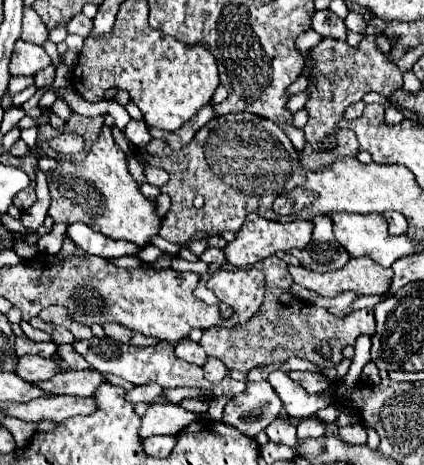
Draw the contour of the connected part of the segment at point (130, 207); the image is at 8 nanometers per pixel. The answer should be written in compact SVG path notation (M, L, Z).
M102 126L98 140L92 144L88 156L82 162L58 160L56 170L48 172L48 186L50 186L50 196L52 196L48 214L54 218L54 222L70 222L70 224L82 222L112 240L128 240L128 242L142 244L142 246L146 246L150 242L150 236L158 234L160 218L154 214L156 202L142 196L138 184L134 182L134 178L130 176L130 172L126 168L126 154L114 142L112 130L108 126Z

